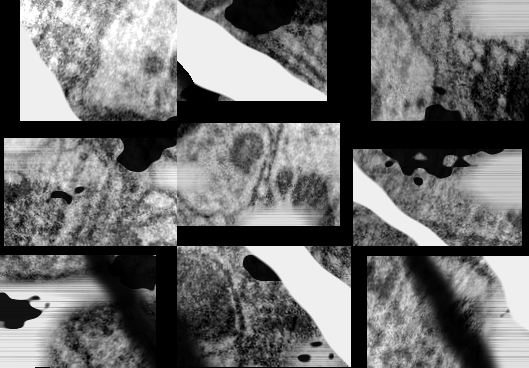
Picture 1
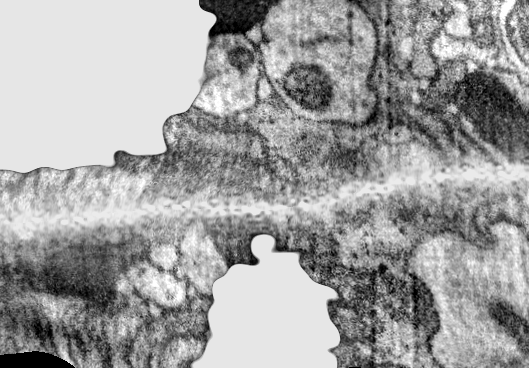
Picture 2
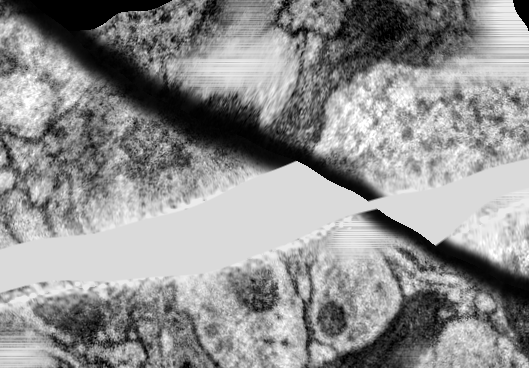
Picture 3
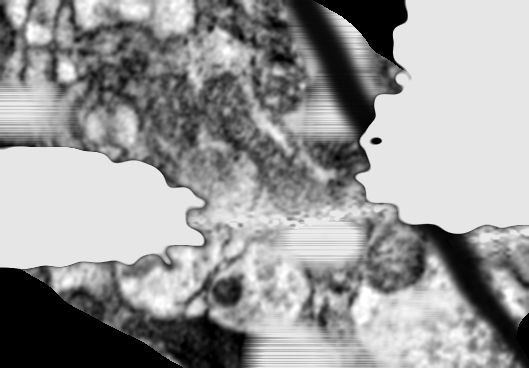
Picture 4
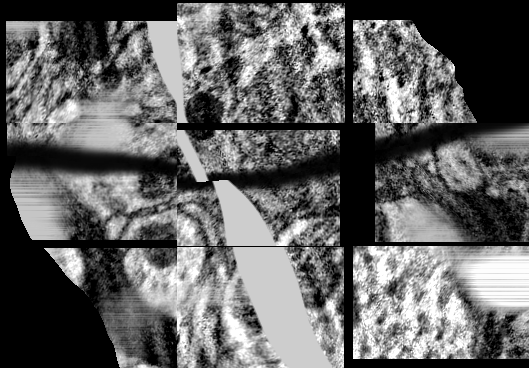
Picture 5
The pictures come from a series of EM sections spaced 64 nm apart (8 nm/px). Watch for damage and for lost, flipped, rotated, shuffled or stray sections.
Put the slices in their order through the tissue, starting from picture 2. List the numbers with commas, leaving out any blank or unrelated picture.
2, 4, 3, 1, 5

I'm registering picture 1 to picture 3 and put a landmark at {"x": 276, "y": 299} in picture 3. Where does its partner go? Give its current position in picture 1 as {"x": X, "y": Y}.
{"x": 293, "y": 178}

